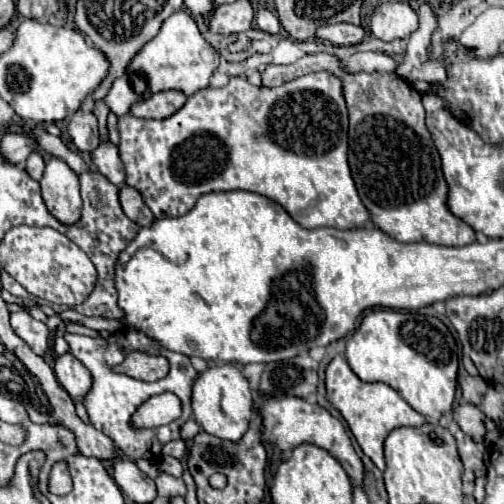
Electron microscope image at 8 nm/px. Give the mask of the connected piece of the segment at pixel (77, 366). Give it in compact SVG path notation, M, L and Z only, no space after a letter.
M70 353L56 359L54 373L70 397L84 397L92 387L90 371L86 371L86 367L82 367L82 363Z

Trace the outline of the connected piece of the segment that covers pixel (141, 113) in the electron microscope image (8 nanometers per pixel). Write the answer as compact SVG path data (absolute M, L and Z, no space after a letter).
M162 91L152 95L148 101L134 103L132 115L146 119L166 119L174 115L186 103L186 95L182 91Z

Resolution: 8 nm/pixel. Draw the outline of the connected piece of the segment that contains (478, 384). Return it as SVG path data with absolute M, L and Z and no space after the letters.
M466 377L462 383L462 395L464 395L464 401L466 403L472 403L472 405L480 405L482 397L486 395L488 391L488 383L482 379L482 377Z

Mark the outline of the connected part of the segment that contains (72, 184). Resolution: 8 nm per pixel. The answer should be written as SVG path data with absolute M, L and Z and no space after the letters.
M52 157L46 163L40 187L42 199L56 219L60 219L66 225L76 223L80 219L82 199L78 175L62 159Z

